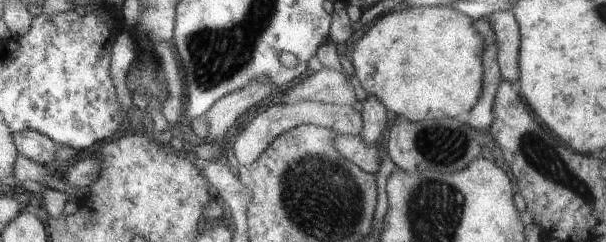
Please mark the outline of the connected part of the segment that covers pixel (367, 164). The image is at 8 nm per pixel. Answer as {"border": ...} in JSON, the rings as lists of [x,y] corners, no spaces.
{"border":[[[336,135],[333,145],[349,163],[355,164],[360,170],[370,174],[378,171],[378,149],[374,145],[367,145],[358,135]]]}

